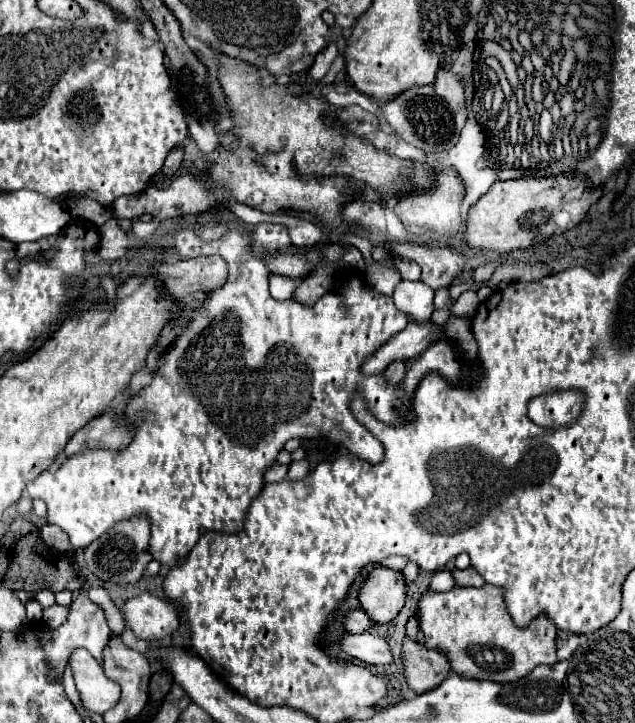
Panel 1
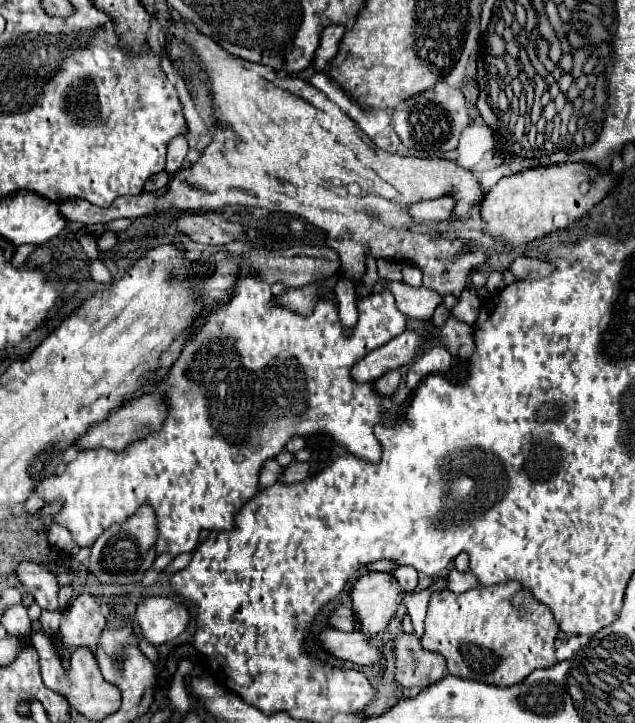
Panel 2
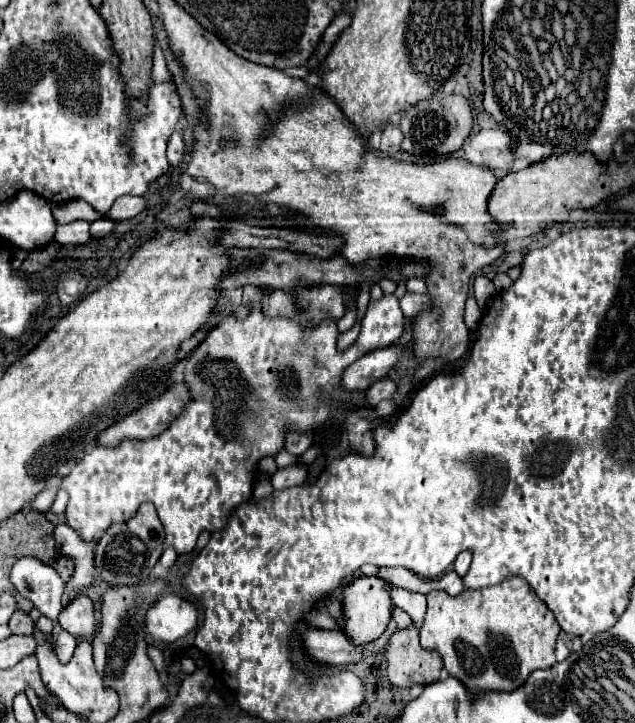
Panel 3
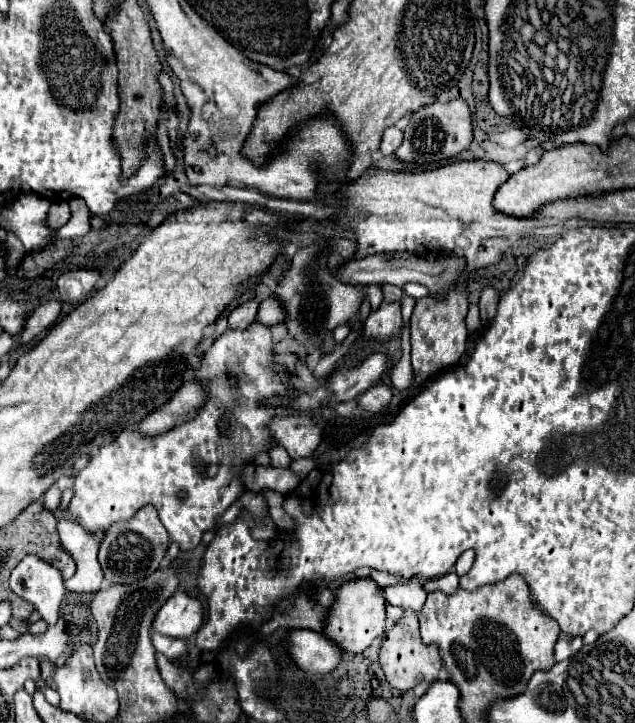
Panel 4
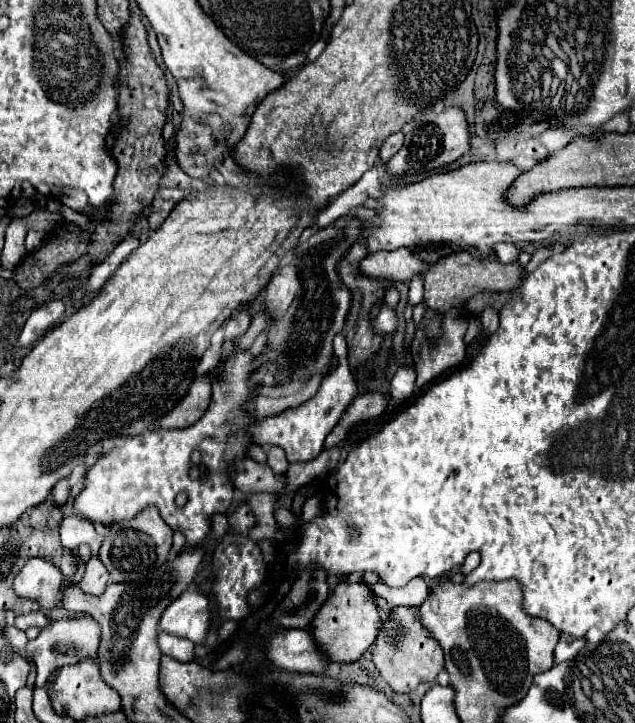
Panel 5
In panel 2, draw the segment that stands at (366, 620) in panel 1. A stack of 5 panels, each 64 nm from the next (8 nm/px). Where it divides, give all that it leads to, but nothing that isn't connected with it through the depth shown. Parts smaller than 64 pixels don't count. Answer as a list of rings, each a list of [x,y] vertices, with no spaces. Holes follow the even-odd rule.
[[[344,602],[332,616],[330,616],[330,624],[336,628],[336,630],[342,630],[342,632],[356,632],[360,630],[360,624],[358,624],[358,616],[352,608],[350,602]]]

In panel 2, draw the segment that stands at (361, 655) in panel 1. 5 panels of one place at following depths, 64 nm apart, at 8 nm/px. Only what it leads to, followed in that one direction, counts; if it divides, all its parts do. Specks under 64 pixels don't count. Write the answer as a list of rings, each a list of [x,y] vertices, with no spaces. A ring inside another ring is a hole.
[[[334,628],[320,634],[320,640],[328,652],[332,652],[336,658],[350,660],[358,666],[370,666],[374,662],[380,662],[384,658],[382,648],[376,646],[368,636],[362,636],[362,632],[340,632]]]

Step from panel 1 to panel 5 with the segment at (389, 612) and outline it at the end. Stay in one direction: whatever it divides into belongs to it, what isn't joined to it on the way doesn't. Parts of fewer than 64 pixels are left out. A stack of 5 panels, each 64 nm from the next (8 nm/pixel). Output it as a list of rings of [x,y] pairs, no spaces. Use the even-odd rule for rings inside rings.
[[[340,582],[326,600],[326,604],[320,608],[318,616],[314,618],[312,636],[316,638],[318,646],[326,652],[326,656],[330,656],[332,662],[352,662],[358,660],[370,648],[370,644],[380,632],[380,626],[382,618],[372,588],[366,582]]]

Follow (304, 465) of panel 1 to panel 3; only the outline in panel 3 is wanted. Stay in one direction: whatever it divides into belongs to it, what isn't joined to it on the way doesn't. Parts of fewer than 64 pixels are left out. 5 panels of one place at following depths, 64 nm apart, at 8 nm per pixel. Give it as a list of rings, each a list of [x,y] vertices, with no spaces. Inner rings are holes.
[[[292,464],[288,468],[280,468],[274,476],[272,476],[272,486],[274,490],[284,490],[284,488],[292,488],[298,486],[306,480],[308,470],[304,464]]]

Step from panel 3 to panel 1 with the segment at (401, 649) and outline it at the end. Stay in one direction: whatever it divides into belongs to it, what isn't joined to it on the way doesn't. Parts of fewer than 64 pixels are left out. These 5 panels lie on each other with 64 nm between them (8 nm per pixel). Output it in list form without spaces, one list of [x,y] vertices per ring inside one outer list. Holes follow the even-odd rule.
[[[410,638],[404,640],[402,654],[406,682],[416,694],[424,694],[440,686],[450,674],[450,662],[444,654],[428,650]]]

